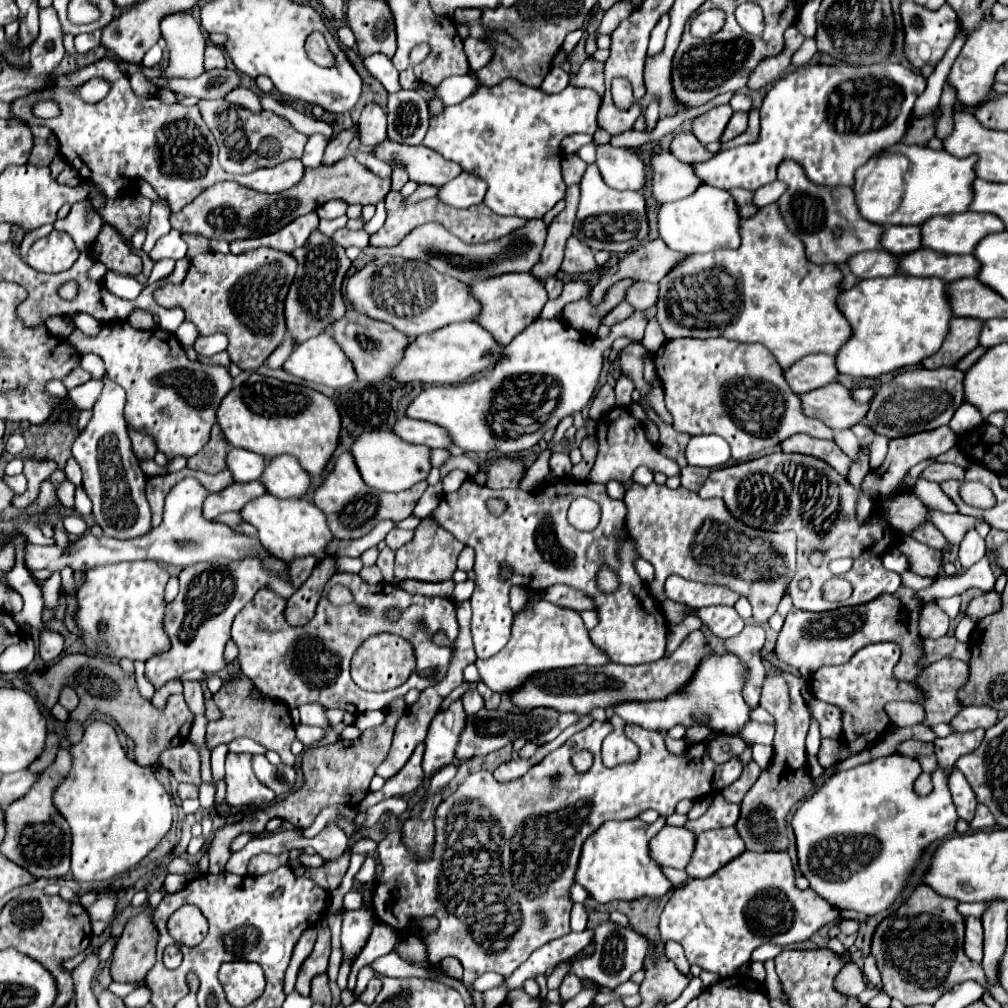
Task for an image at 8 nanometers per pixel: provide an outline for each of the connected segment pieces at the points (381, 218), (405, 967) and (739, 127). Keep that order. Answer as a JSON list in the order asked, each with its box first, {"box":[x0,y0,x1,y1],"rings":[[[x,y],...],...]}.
[{"box":[363,199,387,235],"rings":[[[384,199],[378,202],[376,205],[376,210],[375,215],[363,228],[369,235],[377,232],[383,226],[386,220],[387,214]]]},{"box":[372,952,442,978],"rings":[[[390,952],[378,960],[372,962],[374,970],[380,974],[388,974],[388,976],[400,976],[400,978],[410,978],[410,976],[424,976],[424,978],[442,978],[442,970],[434,970],[434,972],[426,972],[418,966],[412,966],[408,962],[404,962],[396,952]]]},{"box":[722,112,748,142],"rings":[[[734,112],[734,116],[730,118],[730,124],[726,126],[726,130],[724,130],[724,134],[722,134],[722,142],[728,142],[728,140],[740,136],[746,128],[748,128],[748,114],[744,114],[744,112]]]}]

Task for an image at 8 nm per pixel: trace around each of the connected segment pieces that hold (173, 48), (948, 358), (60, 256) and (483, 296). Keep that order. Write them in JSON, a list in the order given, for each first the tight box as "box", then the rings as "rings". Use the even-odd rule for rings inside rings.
[{"box":[120,12,206,79],"rings":[[[180,12],[180,14],[166,16],[162,20],[162,24],[160,24],[160,30],[162,30],[162,36],[168,42],[168,52],[170,52],[168,68],[164,68],[164,70],[153,70],[153,68],[147,68],[136,63],[120,62],[120,70],[130,76],[142,69],[148,79],[157,78],[160,74],[180,76],[180,78],[196,78],[196,76],[204,74],[204,48],[206,48],[206,40],[204,40],[204,34],[202,34],[200,24],[188,12]]]},{"box":[922,316,984,368],"rings":[[[956,316],[950,322],[950,334],[946,336],[942,348],[934,356],[922,362],[924,368],[958,364],[968,352],[972,352],[980,344],[980,326],[984,326],[984,320],[980,322],[980,320]]]},{"box":[26,230,80,274],"rings":[[[52,230],[46,238],[40,238],[30,246],[26,262],[38,272],[58,274],[68,270],[76,262],[78,254],[80,252],[70,234]]]},{"box":[472,274,548,346],"rings":[[[504,274],[490,280],[478,280],[476,284],[472,284],[472,294],[482,302],[478,324],[484,326],[502,346],[510,344],[514,336],[518,336],[528,324],[532,324],[540,316],[548,300],[544,282],[534,278],[532,274]]]}]

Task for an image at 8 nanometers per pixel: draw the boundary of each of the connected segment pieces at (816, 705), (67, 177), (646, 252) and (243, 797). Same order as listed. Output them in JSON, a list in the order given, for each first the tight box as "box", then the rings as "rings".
[{"box":[808,698,842,740],"rings":[[[818,698],[808,702],[810,708],[810,716],[818,722],[820,726],[820,734],[822,738],[832,738],[839,740],[842,733],[842,713],[839,708],[826,704]]]},{"box":[56,165,81,187],"rings":[[[67,165],[57,177],[56,181],[60,184],[75,187],[79,185],[81,178],[77,175],[77,172],[70,165]]]},{"box":[590,240,688,304],"rings":[[[652,240],[644,242],[638,250],[630,252],[626,258],[622,258],[618,264],[614,264],[610,270],[602,270],[600,282],[594,286],[590,294],[590,304],[600,304],[606,296],[606,290],[624,278],[636,278],[637,281],[659,283],[680,260],[686,260],[688,254],[670,250],[664,240]]]},{"box":[226,754,276,806],"rings":[[[226,754],[226,802],[230,806],[268,804],[274,796],[276,794],[254,776],[250,754]]]}]

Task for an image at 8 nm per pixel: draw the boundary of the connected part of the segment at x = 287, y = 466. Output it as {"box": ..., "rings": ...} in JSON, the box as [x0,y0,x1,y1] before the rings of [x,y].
{"box":[262,456,310,498],"rings":[[[276,456],[268,462],[262,484],[268,494],[278,498],[302,498],[310,488],[310,476],[304,474],[300,462],[292,456]]]}

